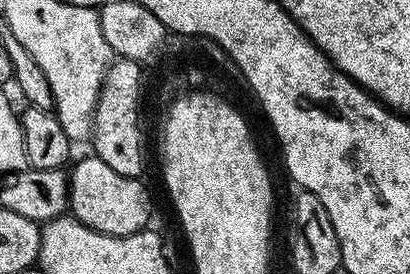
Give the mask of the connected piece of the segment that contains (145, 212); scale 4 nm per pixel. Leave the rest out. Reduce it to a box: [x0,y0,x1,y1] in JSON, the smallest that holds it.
[68,157,152,235]

